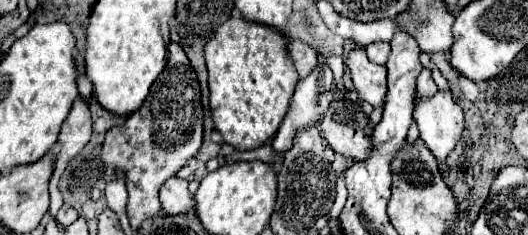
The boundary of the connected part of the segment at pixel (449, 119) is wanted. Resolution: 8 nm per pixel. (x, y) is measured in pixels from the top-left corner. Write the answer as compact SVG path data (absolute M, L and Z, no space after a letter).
M436 91L434 97L414 97L414 121L420 139L436 159L446 159L464 131L464 115L450 91Z

